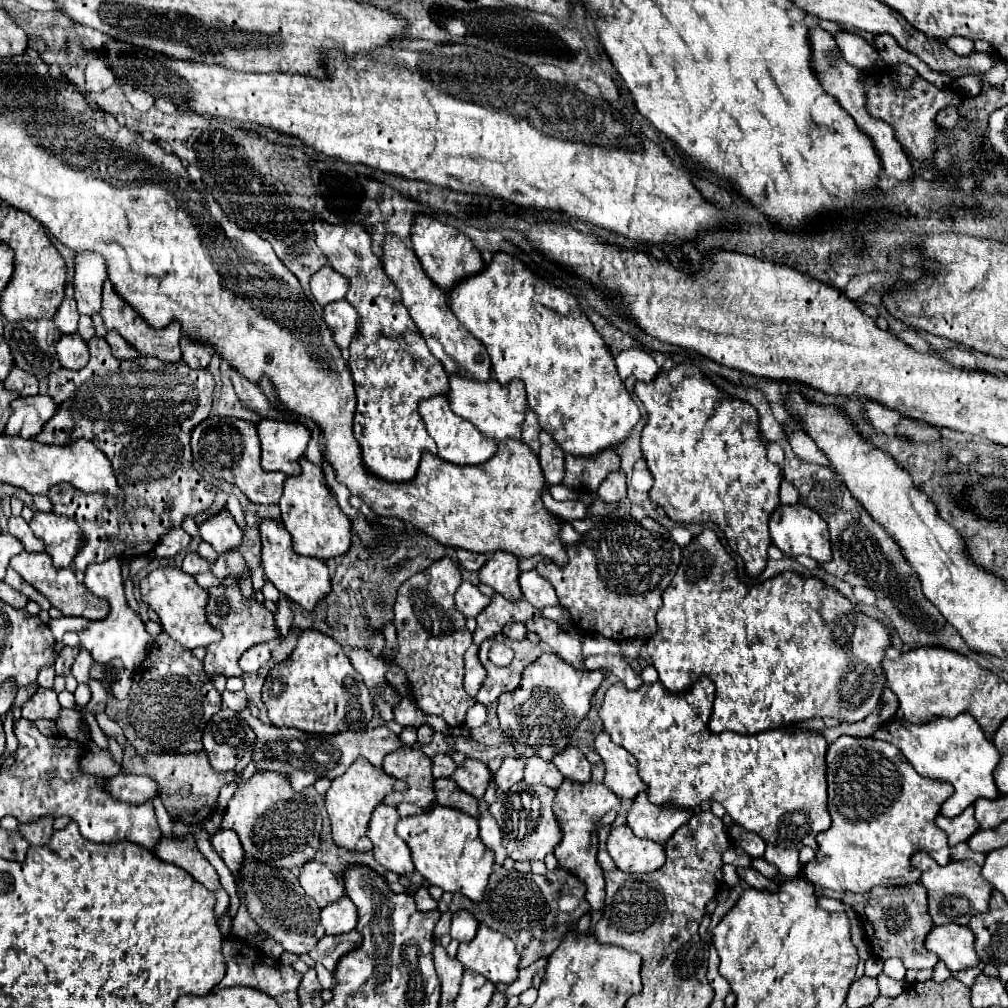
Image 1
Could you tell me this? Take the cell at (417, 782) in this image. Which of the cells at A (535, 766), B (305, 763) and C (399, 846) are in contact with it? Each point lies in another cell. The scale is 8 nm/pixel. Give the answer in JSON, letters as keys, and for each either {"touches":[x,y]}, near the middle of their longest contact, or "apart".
{"A":"apart","B":{"touches":[387,754]},"C":{"touches":[388,804]}}

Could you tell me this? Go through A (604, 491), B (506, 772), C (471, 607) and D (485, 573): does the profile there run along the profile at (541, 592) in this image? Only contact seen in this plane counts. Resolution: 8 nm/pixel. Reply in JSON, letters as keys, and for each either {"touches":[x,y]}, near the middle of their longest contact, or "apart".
{"A":"apart","B":"apart","C":"apart","D":{"touches":[519,585]}}

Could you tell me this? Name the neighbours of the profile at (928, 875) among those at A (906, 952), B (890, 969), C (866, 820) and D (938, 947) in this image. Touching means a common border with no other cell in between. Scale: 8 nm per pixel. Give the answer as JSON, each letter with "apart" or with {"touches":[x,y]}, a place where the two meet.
{"A":{"touches":[927,903]},"B":"apart","C":{"touches":[929,856]},"D":{"touches":[952,923]}}

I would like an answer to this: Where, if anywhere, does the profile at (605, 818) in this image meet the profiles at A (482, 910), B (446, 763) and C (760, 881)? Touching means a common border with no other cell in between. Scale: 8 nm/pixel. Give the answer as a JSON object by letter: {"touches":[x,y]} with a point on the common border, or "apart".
{"A":{"touches":[581,882]},"B":"apart","C":"apart"}

